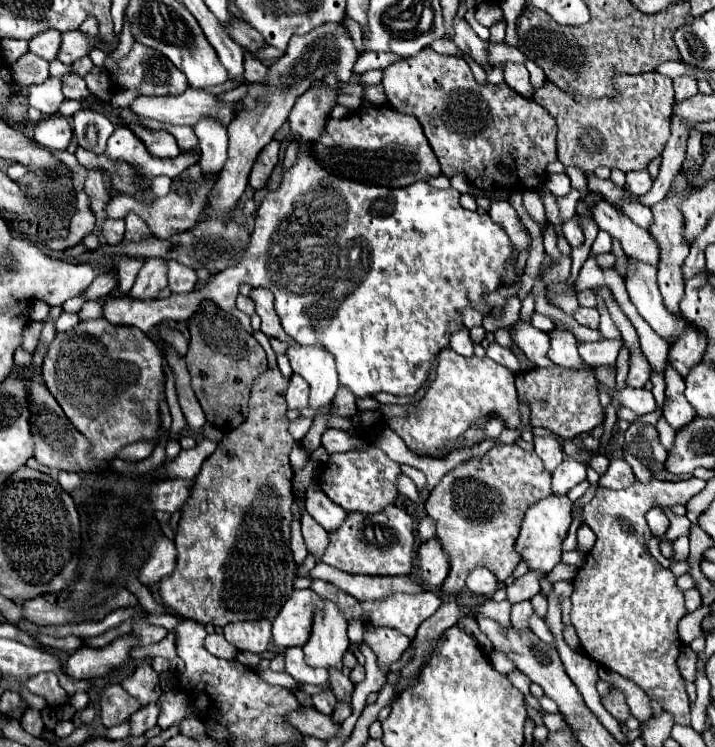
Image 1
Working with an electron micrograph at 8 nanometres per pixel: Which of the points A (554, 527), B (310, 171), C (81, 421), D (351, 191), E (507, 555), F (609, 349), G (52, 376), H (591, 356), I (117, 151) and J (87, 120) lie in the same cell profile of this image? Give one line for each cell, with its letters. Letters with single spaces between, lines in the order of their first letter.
A
B D
C G
E
F H
I
J

